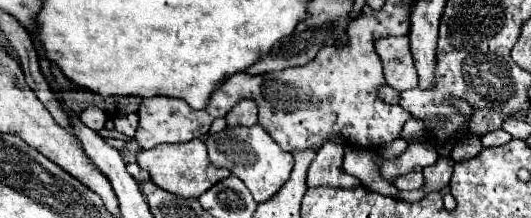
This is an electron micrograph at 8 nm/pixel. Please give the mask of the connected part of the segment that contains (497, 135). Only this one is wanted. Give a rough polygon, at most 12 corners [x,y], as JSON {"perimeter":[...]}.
{"perimeter":[[502,129],[482,137],[484,147],[498,147],[512,141]]}

